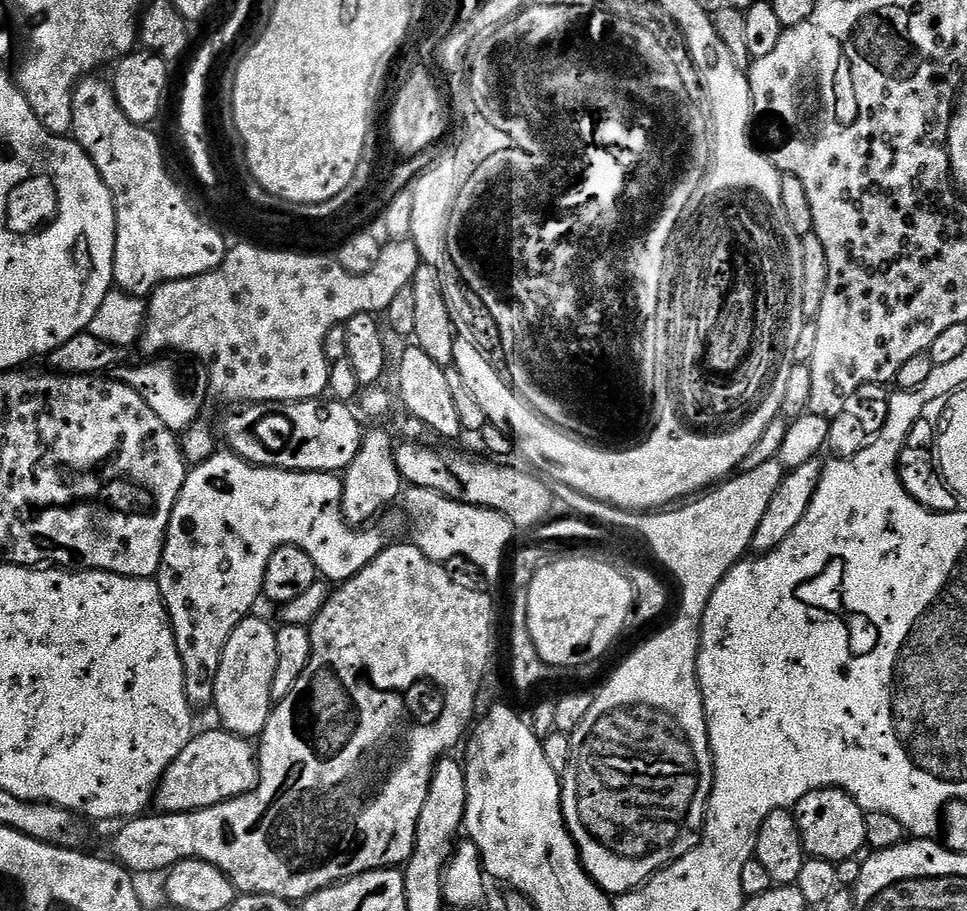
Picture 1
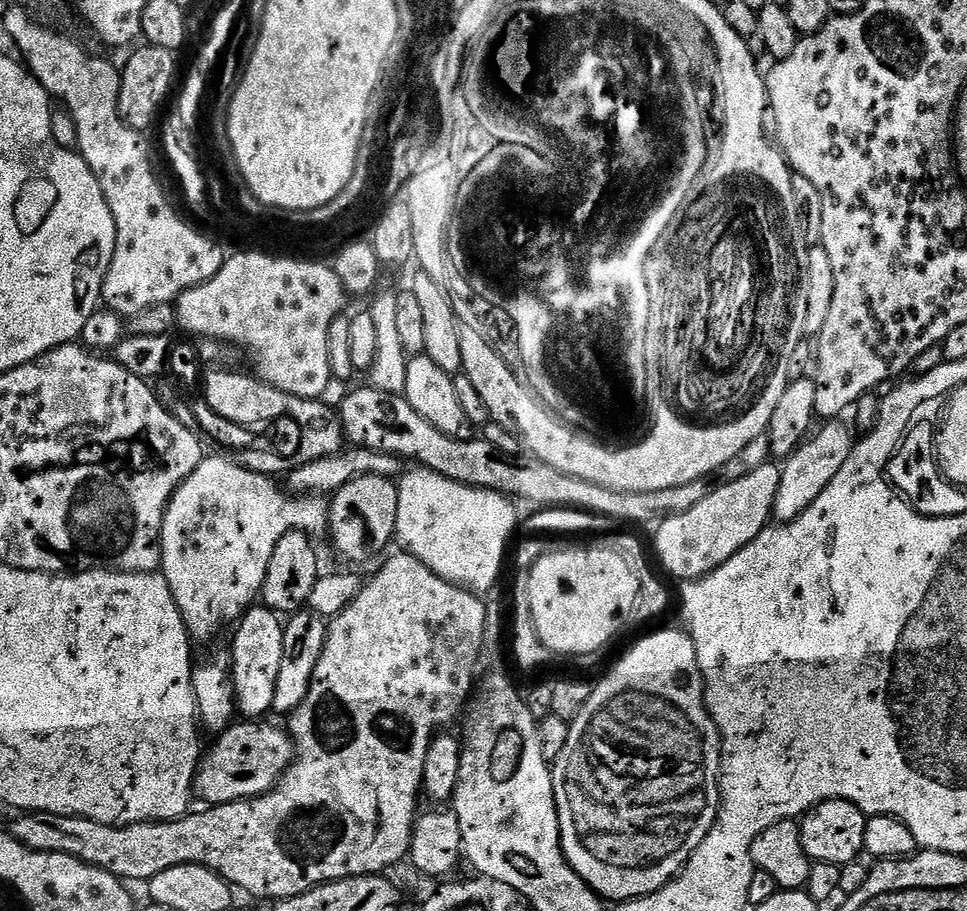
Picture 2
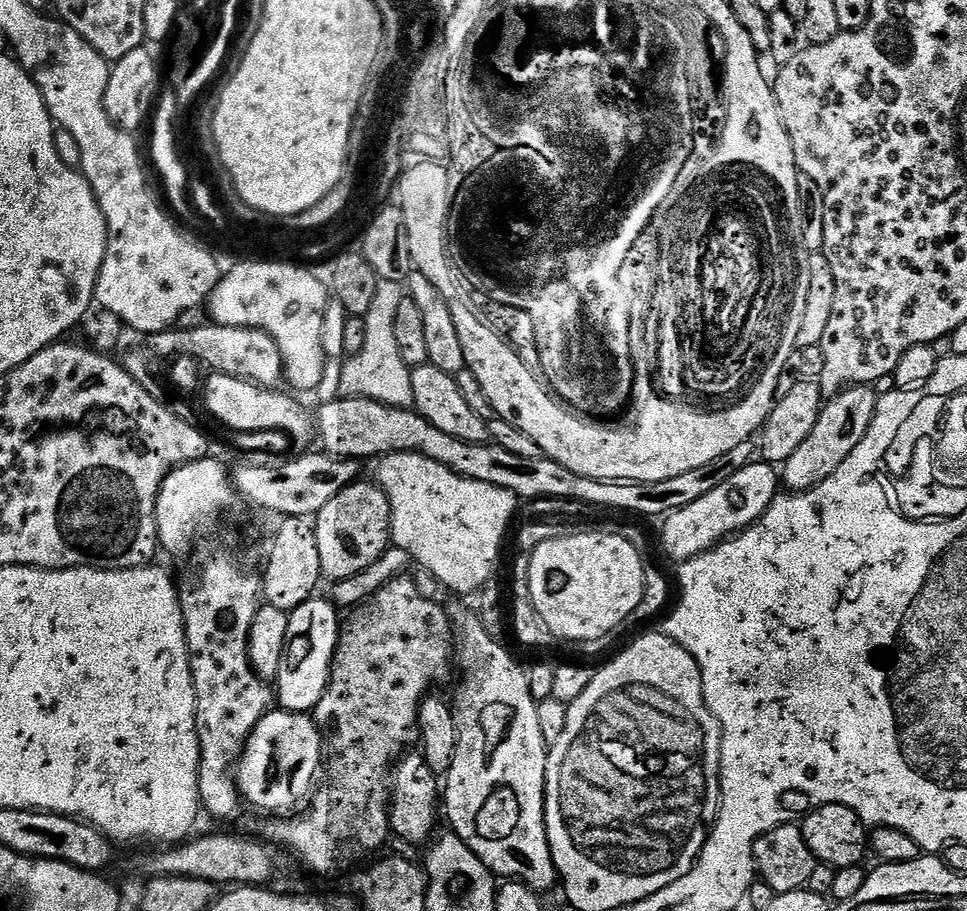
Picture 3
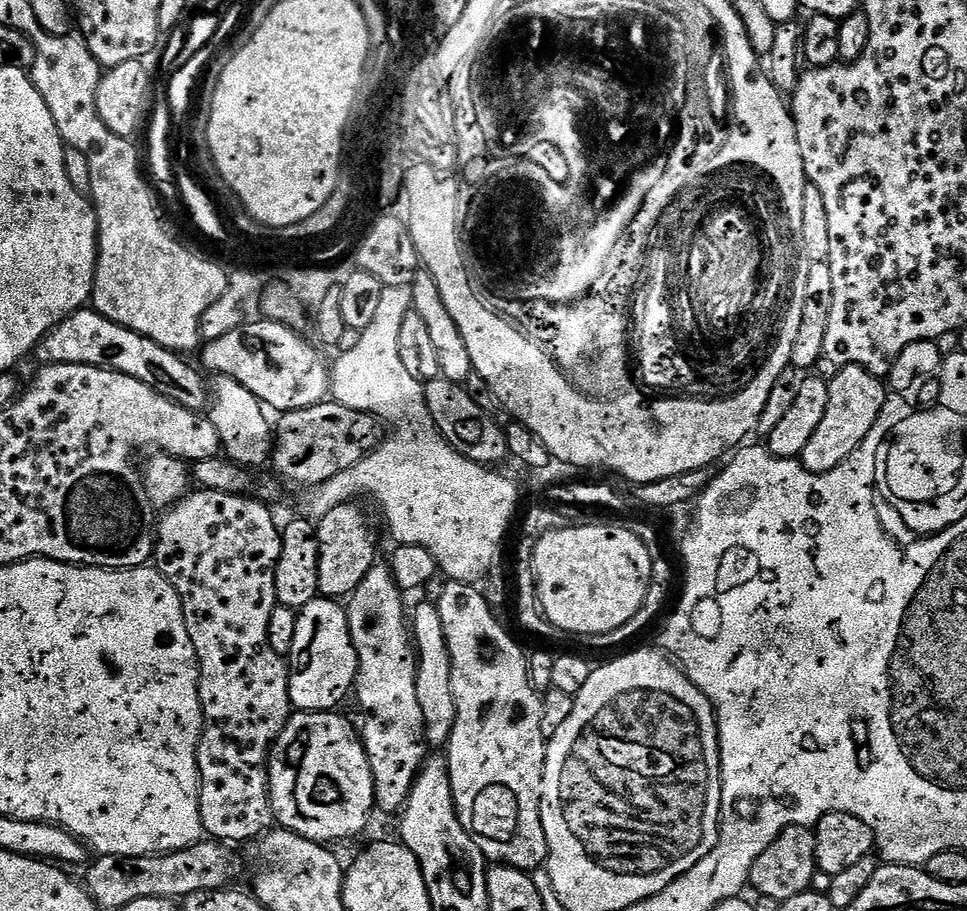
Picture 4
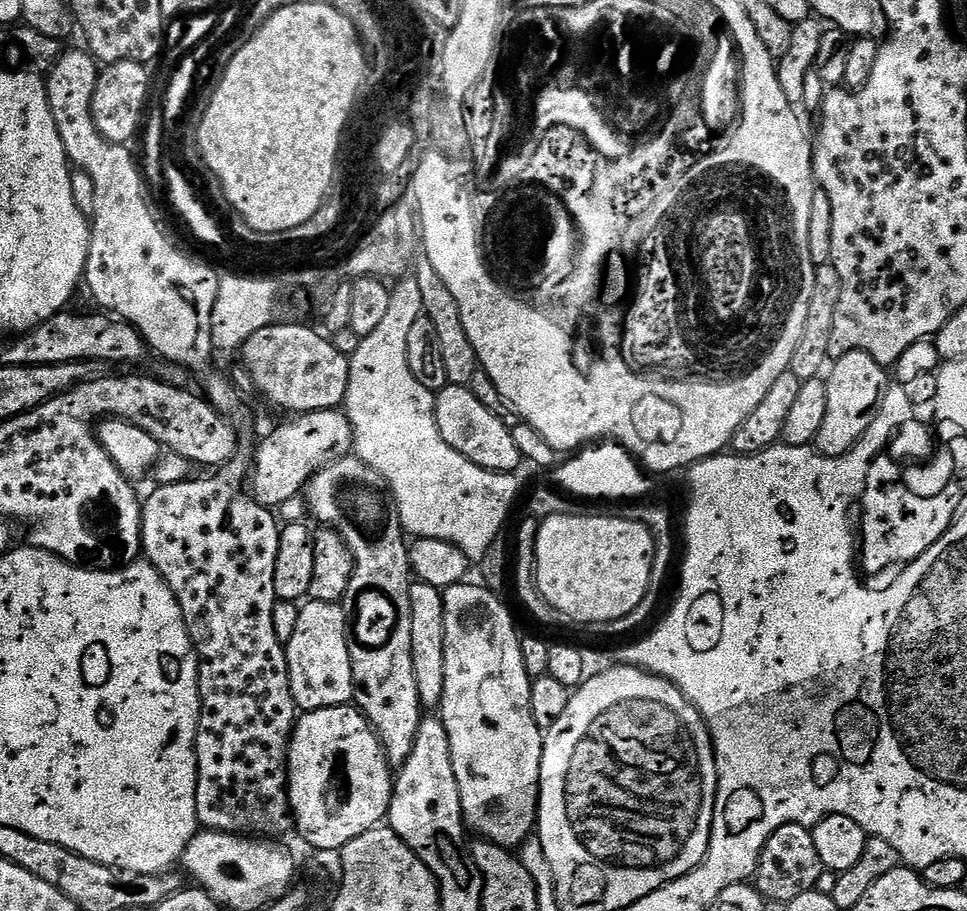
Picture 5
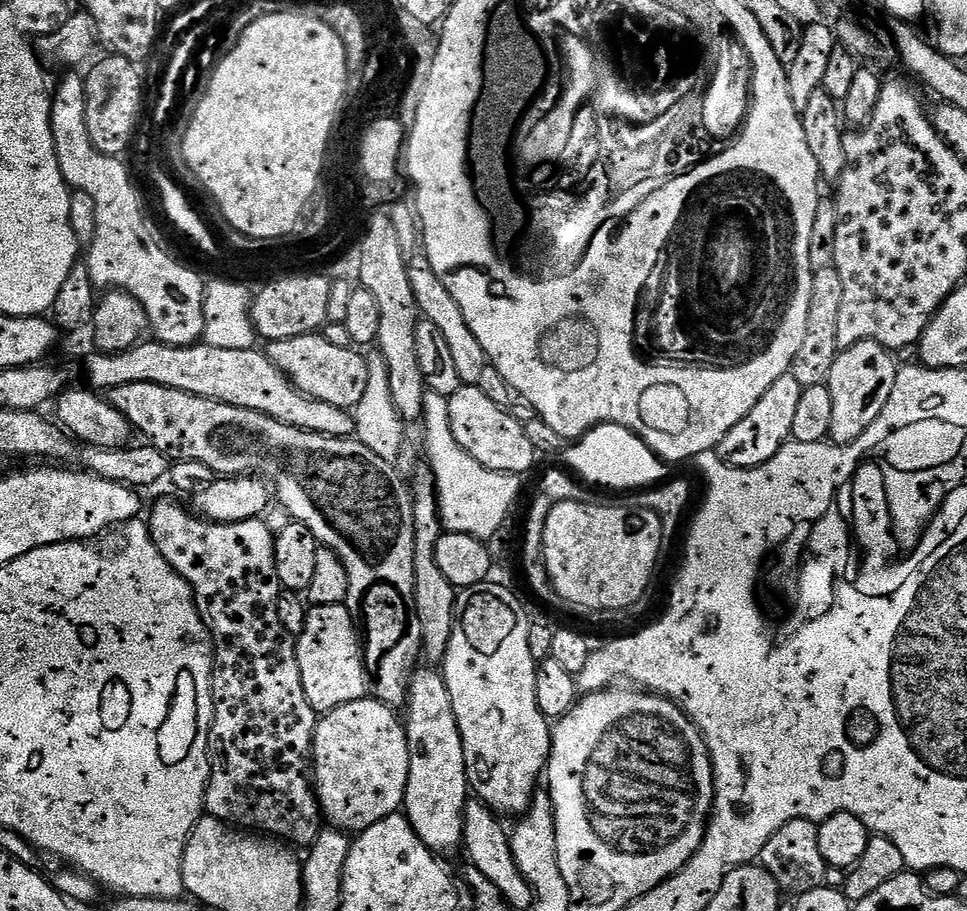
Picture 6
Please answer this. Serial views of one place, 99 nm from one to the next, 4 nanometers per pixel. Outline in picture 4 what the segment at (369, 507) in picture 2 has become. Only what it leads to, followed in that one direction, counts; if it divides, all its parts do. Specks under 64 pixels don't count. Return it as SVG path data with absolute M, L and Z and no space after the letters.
M349 502L334 506L334 510L330 510L330 514L326 514L326 518L316 524L320 543L318 586L321 597L351 597L353 590L366 578L368 571L378 563L376 536L372 533L372 524L358 505L359 503Z

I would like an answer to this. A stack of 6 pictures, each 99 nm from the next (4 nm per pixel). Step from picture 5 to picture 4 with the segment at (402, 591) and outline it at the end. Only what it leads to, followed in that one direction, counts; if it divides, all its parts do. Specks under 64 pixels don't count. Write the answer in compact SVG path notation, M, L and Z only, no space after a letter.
M378 562L366 574L366 578L355 588L346 604L348 629L356 651L356 683L354 700L360 703L364 713L358 723L358 735L374 774L376 808L379 811L399 813L408 803L408 795L416 777L420 775L425 760L430 756L430 745L424 737L422 710L418 707L418 686L416 685L416 652L410 643L410 620L404 616L404 600L400 587L392 579L392 569L387 563Z

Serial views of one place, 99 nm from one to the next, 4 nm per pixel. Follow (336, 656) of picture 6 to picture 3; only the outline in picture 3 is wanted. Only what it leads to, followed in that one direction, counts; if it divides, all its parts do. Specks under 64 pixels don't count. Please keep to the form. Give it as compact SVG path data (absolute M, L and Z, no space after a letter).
M313 598L302 602L302 606L288 613L284 657L274 681L275 699L279 707L286 712L315 713L332 677L332 663L342 631L342 620L340 624L339 616L341 613L331 599L320 599Z

